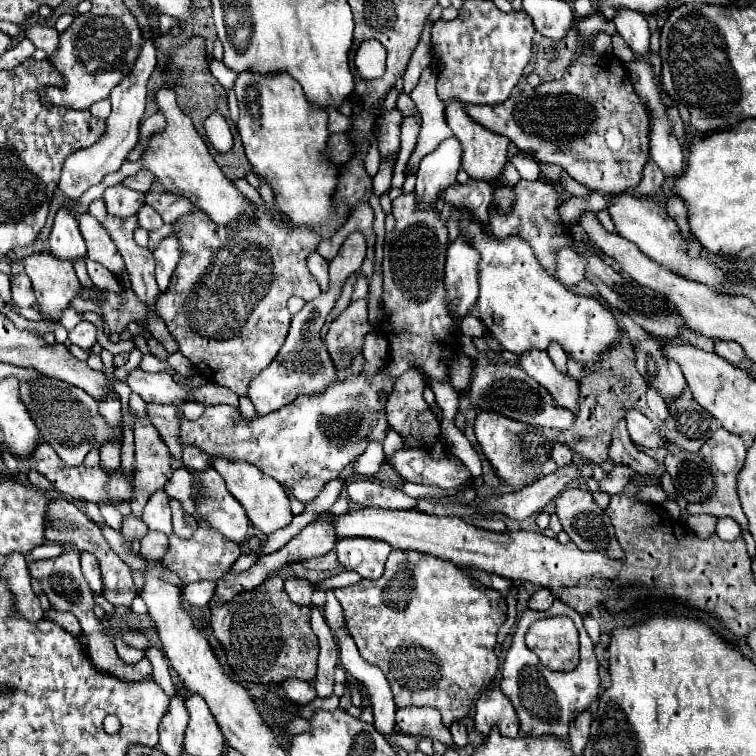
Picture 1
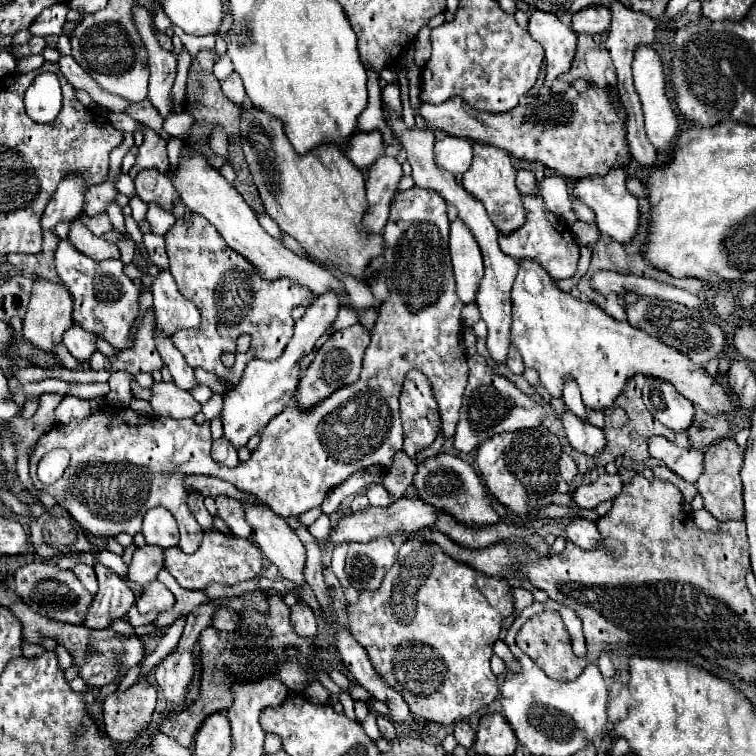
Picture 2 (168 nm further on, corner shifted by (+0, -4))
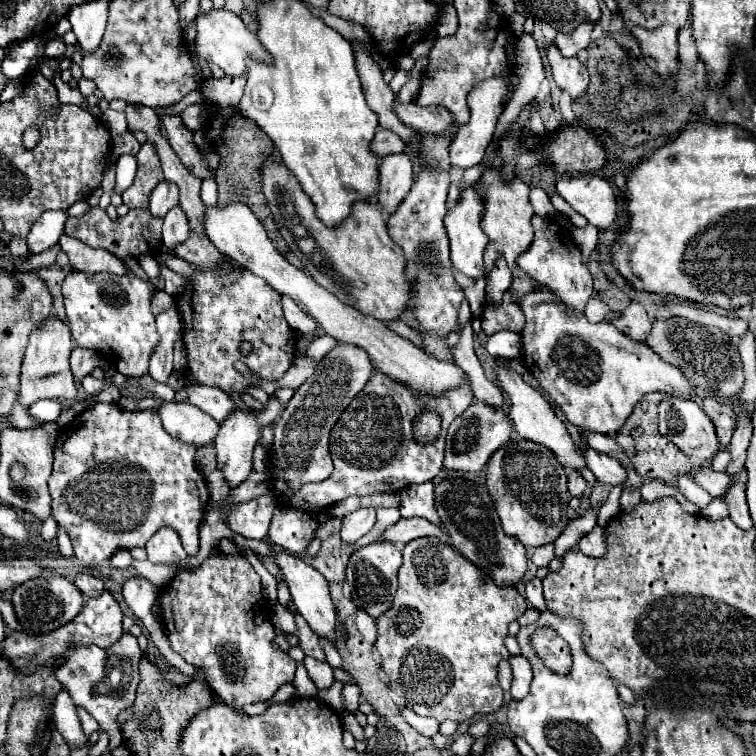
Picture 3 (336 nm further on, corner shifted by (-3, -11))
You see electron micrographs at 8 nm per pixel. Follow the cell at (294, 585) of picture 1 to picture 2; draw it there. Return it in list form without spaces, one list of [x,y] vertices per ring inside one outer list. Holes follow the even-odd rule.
[[[305,600],[297,602],[295,606],[291,606],[291,620],[293,620],[293,626],[295,626],[297,634],[309,636],[309,638],[315,636],[315,632],[317,632],[315,616],[313,616],[311,606]]]

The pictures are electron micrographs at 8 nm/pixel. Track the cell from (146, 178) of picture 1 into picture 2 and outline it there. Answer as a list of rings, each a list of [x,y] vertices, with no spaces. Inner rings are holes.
[[[157,170],[139,172],[139,176],[135,178],[135,188],[137,196],[143,202],[159,202],[159,206],[163,206],[165,210],[171,210],[173,202],[179,198],[167,174],[161,174]]]

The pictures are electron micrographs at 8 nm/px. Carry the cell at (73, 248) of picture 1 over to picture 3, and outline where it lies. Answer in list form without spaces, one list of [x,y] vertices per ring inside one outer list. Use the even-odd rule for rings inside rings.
[[[72,271],[64,279],[62,293],[64,293],[64,305],[66,305],[70,331],[80,347],[94,349],[96,353],[106,357],[106,361],[112,363],[126,377],[142,377],[148,373],[150,355],[154,353],[154,347],[160,343],[160,335],[154,323],[156,317],[150,309],[150,283],[144,283],[132,273],[116,277],[116,275],[104,275],[104,273],[84,275],[80,271]]]

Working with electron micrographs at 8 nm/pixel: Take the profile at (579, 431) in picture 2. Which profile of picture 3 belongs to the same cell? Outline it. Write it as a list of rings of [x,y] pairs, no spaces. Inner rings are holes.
[[[586,449],[584,457],[588,459],[588,469],[596,475],[596,479],[608,487],[624,487],[626,469],[608,455],[602,455],[594,449]]]

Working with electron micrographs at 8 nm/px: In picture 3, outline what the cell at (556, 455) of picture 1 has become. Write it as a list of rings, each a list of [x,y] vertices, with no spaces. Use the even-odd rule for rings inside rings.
[[[568,471],[568,491],[572,497],[582,497],[586,491],[586,481],[582,475],[576,475],[574,471]]]

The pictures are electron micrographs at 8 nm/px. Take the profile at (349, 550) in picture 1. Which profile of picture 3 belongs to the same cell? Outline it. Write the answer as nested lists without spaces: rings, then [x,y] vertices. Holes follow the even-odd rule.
[[[376,541],[368,547],[356,549],[346,567],[346,583],[352,589],[352,601],[358,609],[366,611],[372,619],[378,619],[392,607],[398,589],[398,569],[402,565],[402,553],[392,543]]]

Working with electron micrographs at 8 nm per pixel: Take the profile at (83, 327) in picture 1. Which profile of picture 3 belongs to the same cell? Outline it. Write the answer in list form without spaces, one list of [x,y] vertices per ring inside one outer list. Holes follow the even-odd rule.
[[[82,347],[72,351],[70,371],[72,371],[76,381],[82,381],[86,375],[90,375],[90,371],[94,367],[106,367],[102,355],[96,355],[96,351],[88,351],[88,349],[82,349]]]

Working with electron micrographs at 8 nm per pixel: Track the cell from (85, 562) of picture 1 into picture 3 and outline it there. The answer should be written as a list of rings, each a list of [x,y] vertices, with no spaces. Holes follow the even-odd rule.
[[[86,573],[76,575],[74,585],[76,585],[78,591],[80,591],[82,595],[86,595],[86,597],[100,597],[100,595],[104,593],[104,583],[102,583],[100,579],[92,577],[92,575],[86,575]]]

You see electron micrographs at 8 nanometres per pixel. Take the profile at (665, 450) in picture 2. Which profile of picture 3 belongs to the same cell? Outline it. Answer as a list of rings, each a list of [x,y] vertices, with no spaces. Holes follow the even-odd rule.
[[[712,469],[698,471],[694,475],[694,481],[700,487],[704,487],[712,497],[724,497],[728,493],[728,489],[732,487],[732,483],[734,483],[732,475],[728,475],[728,473],[716,473]]]

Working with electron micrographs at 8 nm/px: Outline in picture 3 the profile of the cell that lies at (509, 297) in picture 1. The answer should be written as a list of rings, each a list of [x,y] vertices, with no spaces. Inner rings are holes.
[[[532,291],[524,295],[520,307],[526,315],[526,327],[522,331],[522,361],[528,371],[540,381],[542,389],[562,407],[566,419],[572,425],[588,429],[592,433],[612,435],[626,423],[638,399],[650,391],[662,391],[674,397],[692,399],[692,391],[696,389],[684,379],[678,367],[664,363],[648,345],[632,341],[612,323],[590,323],[582,313],[574,313],[570,307],[564,307],[564,303],[560,303],[560,299],[556,299],[556,295],[552,295],[550,291]]]

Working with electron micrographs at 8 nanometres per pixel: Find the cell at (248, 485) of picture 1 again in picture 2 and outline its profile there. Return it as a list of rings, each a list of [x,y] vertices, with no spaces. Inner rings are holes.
[[[255,498],[253,502],[249,502],[249,500],[239,500],[239,502],[241,502],[241,506],[245,508],[245,518],[247,518],[247,522],[253,526],[253,540],[255,540],[255,544],[263,550],[265,558],[267,558],[269,562],[273,562],[287,580],[291,580],[297,588],[301,588],[301,586],[303,586],[303,572],[301,572],[301,570],[303,570],[303,566],[305,566],[305,546],[301,544],[301,540],[297,540],[297,534],[293,532],[293,528],[287,524],[287,520],[285,520],[283,516],[275,514],[275,512],[273,512],[263,500],[259,500],[259,498]]]

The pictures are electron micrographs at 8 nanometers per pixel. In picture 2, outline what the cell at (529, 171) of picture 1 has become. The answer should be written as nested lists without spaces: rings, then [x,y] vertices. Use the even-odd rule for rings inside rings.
[[[547,176],[541,182],[537,182],[541,186],[541,196],[547,202],[547,208],[565,224],[573,224],[577,218],[571,210],[571,198],[565,186],[565,180],[561,176]]]

